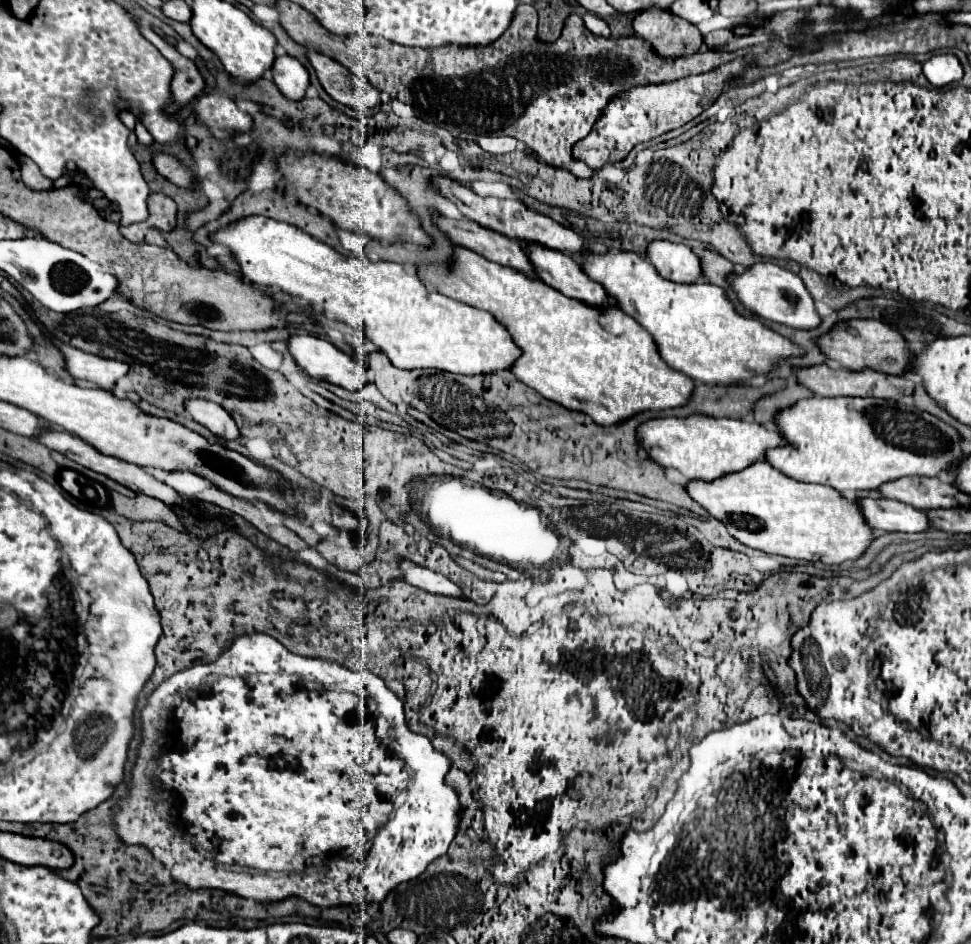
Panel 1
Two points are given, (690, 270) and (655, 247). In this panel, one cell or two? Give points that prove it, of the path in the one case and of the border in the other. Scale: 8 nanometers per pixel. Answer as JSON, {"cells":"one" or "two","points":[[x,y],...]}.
{"cells":"one","points":[[671,260]]}

